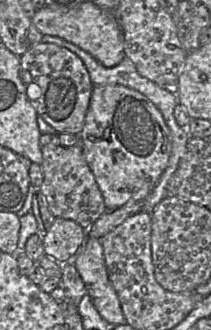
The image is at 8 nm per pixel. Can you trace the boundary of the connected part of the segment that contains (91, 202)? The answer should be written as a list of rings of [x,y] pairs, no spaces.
[[[41,146],[43,183],[39,191],[55,218],[71,219],[87,230],[106,212],[103,196],[84,157],[83,147]]]

